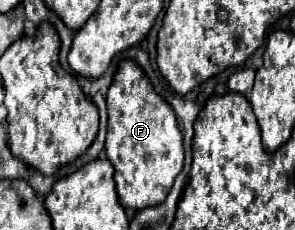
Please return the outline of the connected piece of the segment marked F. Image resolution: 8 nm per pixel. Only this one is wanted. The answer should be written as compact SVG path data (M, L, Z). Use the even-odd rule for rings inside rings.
M122 60L106 94L108 136L106 154L114 166L120 204L142 210L166 200L174 178L182 172L182 130L172 106L154 92L150 80L134 60Z

